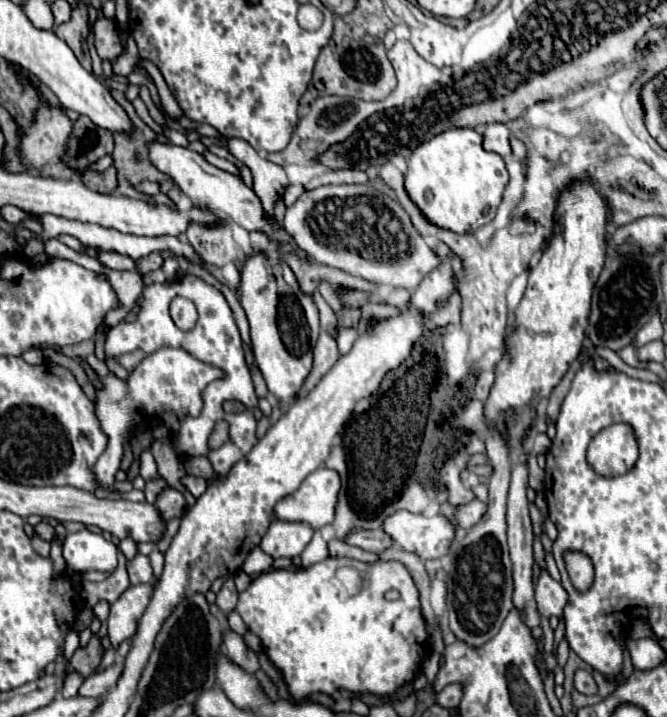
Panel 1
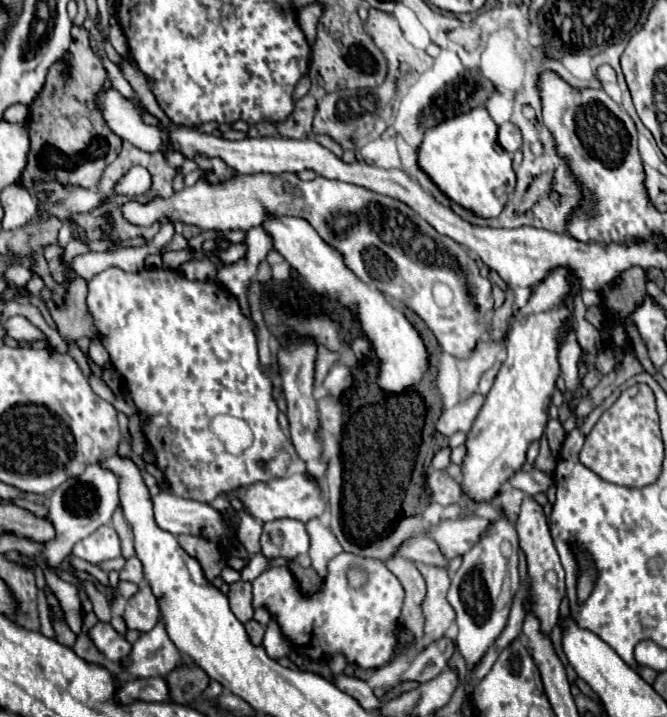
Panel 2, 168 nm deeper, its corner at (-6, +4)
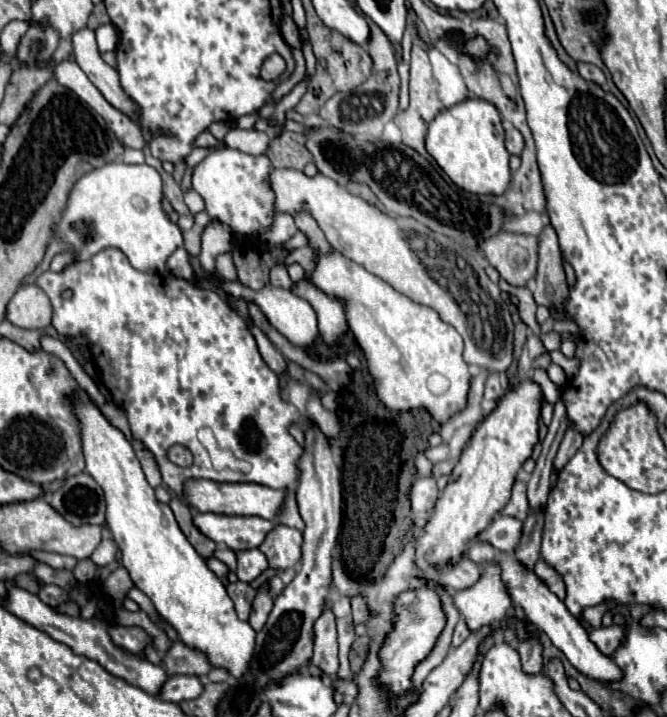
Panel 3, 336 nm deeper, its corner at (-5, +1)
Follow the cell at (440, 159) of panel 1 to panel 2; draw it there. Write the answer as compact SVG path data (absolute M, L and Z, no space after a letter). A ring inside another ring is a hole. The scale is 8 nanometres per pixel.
M484 107L458 115L426 131L418 147L418 167L454 203L478 217L498 217L516 187L512 155L498 145L498 127Z

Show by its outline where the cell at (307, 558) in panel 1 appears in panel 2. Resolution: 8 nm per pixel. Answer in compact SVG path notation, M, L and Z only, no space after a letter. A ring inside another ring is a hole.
M312 519L306 523L310 533L310 559L312 567L318 571L320 577L326 575L326 563L340 553L340 543L336 543L336 537L332 535L330 527L322 525L318 519Z

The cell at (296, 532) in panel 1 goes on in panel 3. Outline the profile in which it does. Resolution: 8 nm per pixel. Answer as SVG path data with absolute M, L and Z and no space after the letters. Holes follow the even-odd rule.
M279 524L273 532L267 534L259 550L267 556L271 568L289 570L295 568L297 562L301 560L301 544L303 544L303 534L297 528Z

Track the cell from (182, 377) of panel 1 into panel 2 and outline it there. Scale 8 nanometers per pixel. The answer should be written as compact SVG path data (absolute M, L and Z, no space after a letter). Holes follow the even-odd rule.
M94 463L94 465L88 465L80 477L64 481L56 491L50 493L46 507L50 511L50 523L56 531L56 539L52 539L52 543L46 543L46 549L44 549L44 559L50 565L62 563L80 539L88 537L100 525L110 523L110 517L120 501L118 487L120 487L120 481L116 479L116 475L112 475L112 471L104 471L104 467Z

